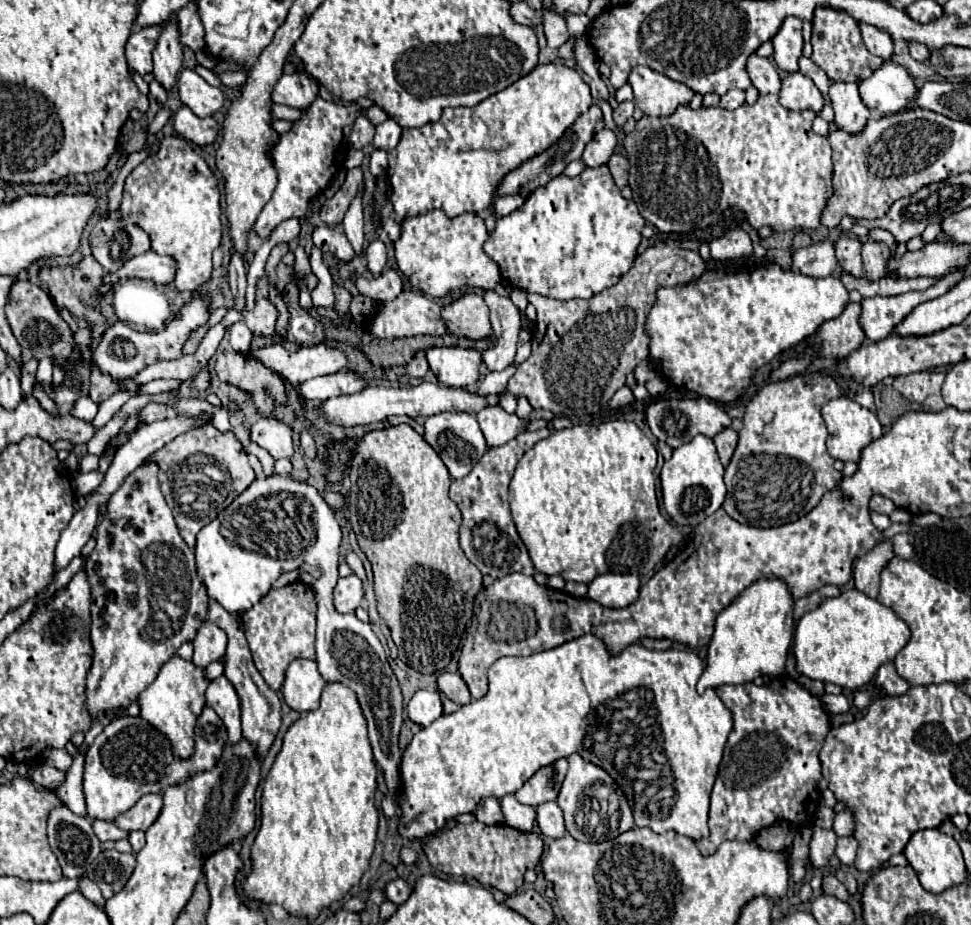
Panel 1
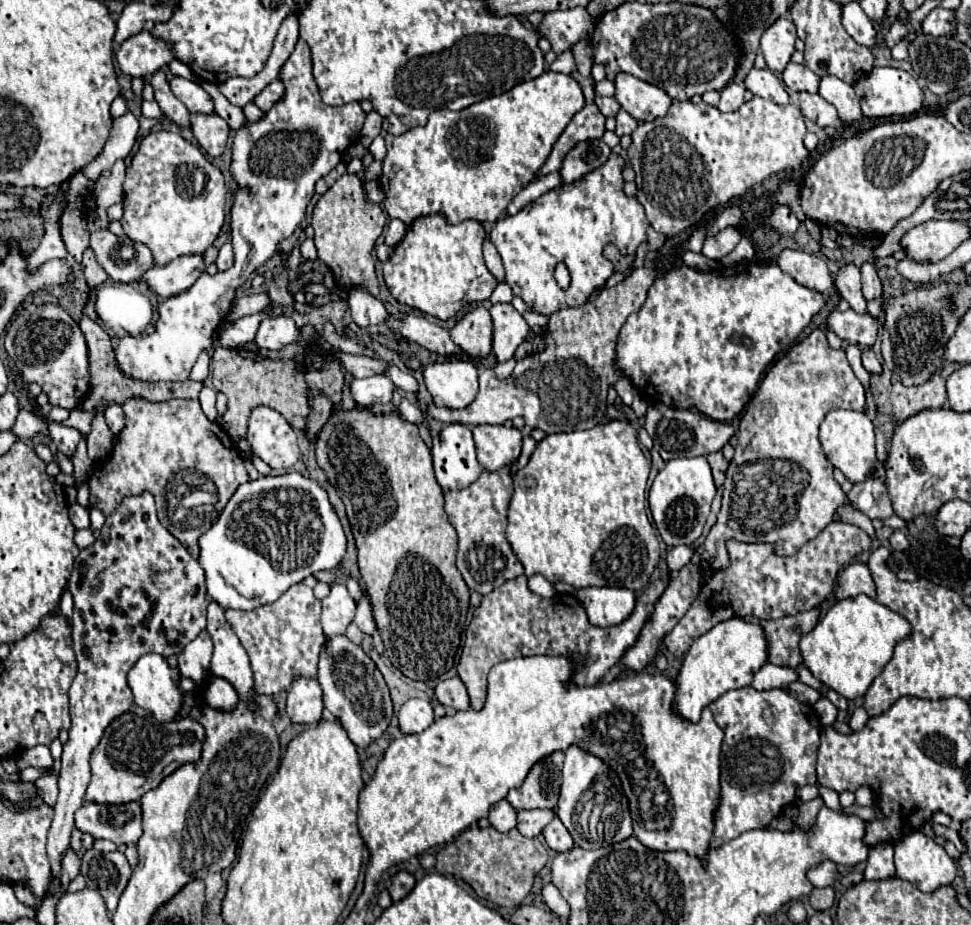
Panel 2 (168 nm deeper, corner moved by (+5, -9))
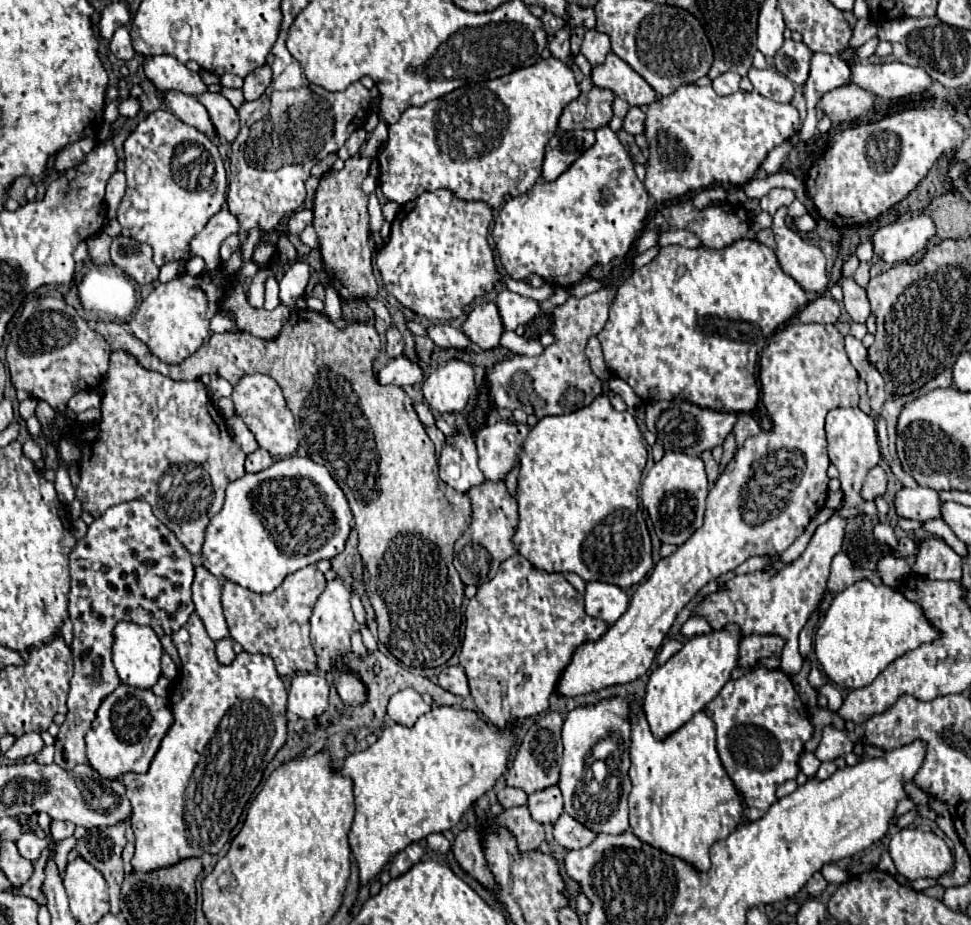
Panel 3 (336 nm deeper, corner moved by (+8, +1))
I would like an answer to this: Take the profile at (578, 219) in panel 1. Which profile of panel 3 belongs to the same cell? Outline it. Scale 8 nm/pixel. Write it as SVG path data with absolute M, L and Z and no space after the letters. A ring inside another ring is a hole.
M611 127L595 131L595 143L571 163L555 181L537 181L525 195L511 199L501 211L493 227L493 241L505 271L523 281L527 275L537 273L547 283L559 287L577 285L593 265L605 265L615 257L625 257L645 227L649 213L647 189L633 171L629 151L621 145Z

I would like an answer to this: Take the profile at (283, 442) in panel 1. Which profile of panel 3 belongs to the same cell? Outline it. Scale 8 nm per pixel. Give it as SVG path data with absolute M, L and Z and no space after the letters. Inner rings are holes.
M261 373L241 377L233 385L231 399L235 403L235 413L245 421L249 431L255 435L259 447L265 447L273 457L279 457L279 459L295 453L299 441L297 441L293 415L291 415L285 399L283 399L281 387L277 385L277 381L273 377L261 375Z

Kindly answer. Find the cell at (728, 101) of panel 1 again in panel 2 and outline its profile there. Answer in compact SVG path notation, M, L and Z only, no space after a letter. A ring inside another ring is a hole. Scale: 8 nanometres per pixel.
M732 83L728 85L722 95L720 95L720 103L718 103L718 109L724 111L724 113L730 113L730 111L736 111L742 103L744 103L744 85L742 83Z

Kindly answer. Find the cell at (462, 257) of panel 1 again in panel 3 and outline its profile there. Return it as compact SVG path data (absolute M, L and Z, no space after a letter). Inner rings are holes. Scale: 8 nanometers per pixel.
M449 189L425 191L401 205L391 223L391 235L375 257L387 291L429 321L457 319L473 299L493 291L501 281L489 243L491 221L487 203L459 199Z

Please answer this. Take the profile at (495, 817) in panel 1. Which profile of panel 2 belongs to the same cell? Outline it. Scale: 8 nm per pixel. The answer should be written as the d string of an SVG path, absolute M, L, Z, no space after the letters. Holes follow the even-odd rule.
M498 801L496 805L492 805L488 813L488 821L496 831L506 833L516 825L516 811L508 805L508 801Z

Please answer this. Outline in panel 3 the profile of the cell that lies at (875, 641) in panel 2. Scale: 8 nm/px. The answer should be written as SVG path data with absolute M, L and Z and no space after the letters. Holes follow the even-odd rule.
M865 579L833 597L827 615L815 631L813 647L831 683L857 689L869 685L893 659L939 637L941 631L931 625L919 603L905 599L901 591L889 585L875 585Z

